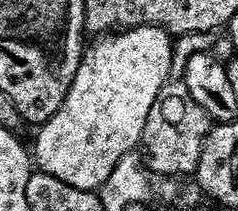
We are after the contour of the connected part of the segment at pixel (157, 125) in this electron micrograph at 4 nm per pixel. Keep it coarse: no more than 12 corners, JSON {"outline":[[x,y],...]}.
{"outline":[[168,80],[145,120],[147,169],[194,175],[211,118]]}

